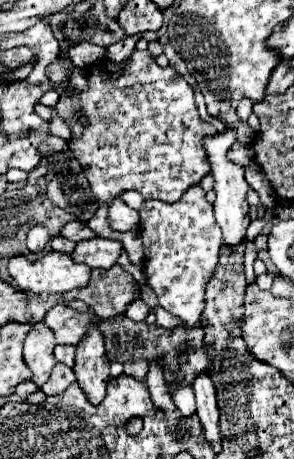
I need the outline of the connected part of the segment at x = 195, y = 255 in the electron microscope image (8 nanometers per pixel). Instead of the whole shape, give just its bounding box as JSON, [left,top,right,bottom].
[140,186,222,354]

